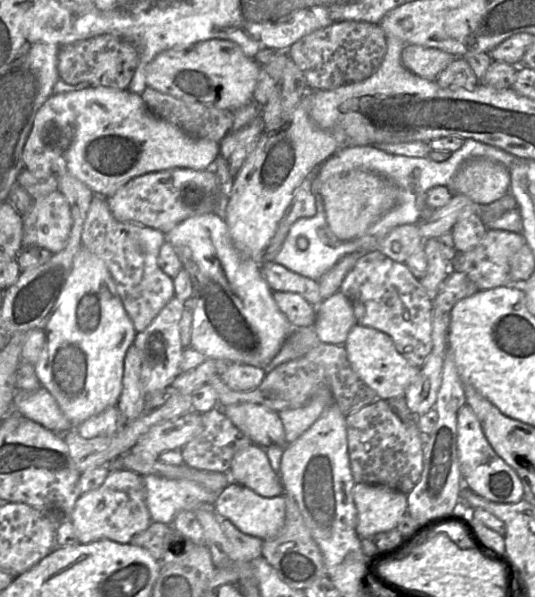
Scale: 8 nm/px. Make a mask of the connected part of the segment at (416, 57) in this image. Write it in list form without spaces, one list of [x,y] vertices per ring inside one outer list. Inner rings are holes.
[[[407,45],[401,53],[402,64],[411,72],[427,80],[436,80],[439,74],[456,58],[461,57],[421,45]]]

